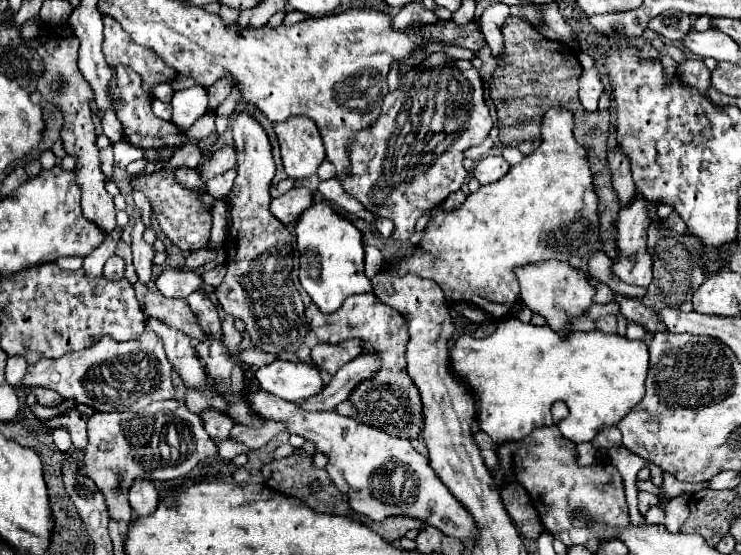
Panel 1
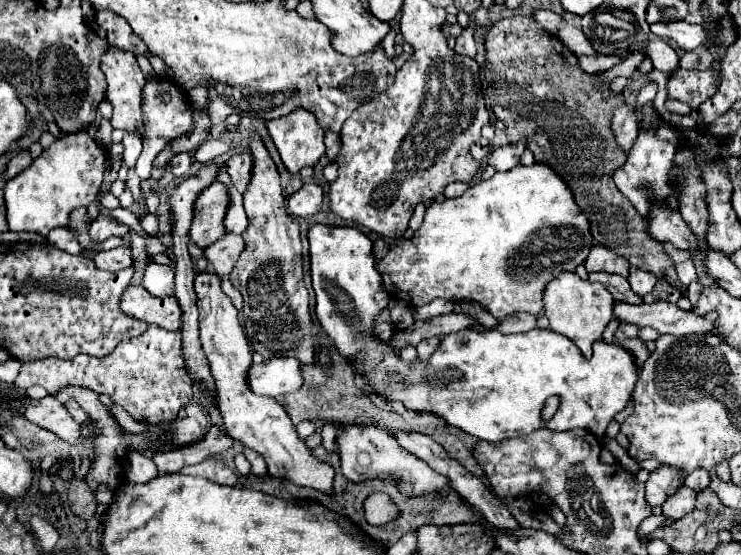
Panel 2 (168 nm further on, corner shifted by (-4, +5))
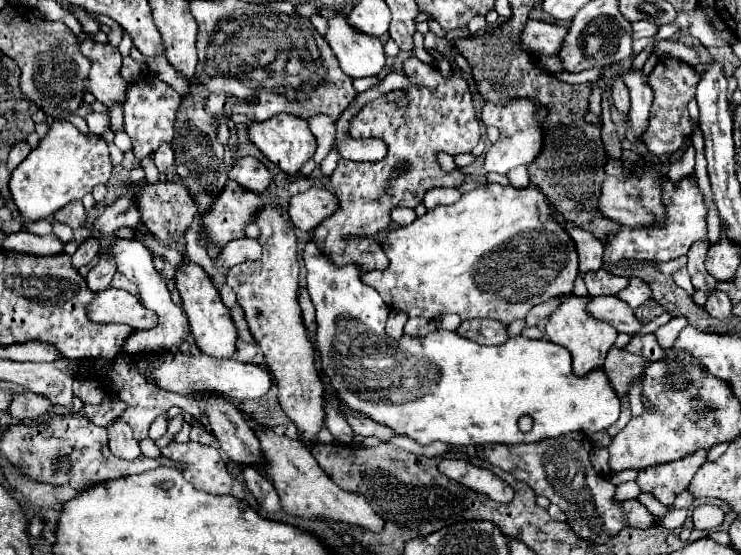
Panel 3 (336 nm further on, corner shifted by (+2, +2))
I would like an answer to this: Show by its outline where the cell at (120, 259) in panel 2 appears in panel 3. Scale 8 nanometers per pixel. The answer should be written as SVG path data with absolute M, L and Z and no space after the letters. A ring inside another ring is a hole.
M99 257L99 261L91 267L91 271L87 273L87 285L93 291L103 291L111 285L111 279L115 275L115 265L111 265L111 261L107 261L107 257Z

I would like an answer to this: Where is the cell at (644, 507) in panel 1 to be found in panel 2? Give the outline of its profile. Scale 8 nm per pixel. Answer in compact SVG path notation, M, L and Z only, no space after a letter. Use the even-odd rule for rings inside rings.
M659 466L651 472L645 484L645 500L651 506L661 506L669 496L673 496L685 482L685 472L675 466Z

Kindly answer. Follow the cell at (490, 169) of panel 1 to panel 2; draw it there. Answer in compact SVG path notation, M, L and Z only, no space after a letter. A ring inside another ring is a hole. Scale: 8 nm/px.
M525 138L519 140L519 142L515 142L515 144L499 146L499 148L495 148L495 150L489 154L487 162L489 162L489 166L493 166L497 172L511 170L513 166L519 164L519 158L521 158L521 154L523 154L525 148L527 148L527 140L525 140Z

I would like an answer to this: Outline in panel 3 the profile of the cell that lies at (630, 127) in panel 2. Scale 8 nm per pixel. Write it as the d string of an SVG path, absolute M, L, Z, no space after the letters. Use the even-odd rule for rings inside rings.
M621 79L611 81L611 97L613 97L613 105L617 107L617 111L627 115L627 109L629 109L629 91L627 91L627 87L625 87L625 83Z

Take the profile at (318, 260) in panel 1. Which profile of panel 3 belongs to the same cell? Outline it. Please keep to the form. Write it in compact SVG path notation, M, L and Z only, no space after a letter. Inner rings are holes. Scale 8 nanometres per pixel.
M309 241L305 251L303 251L303 259L305 259L305 267L307 267L307 291L309 297L315 305L315 313L317 313L317 351L321 353L321 367L325 377L333 383L333 389L337 391L337 397L347 403L351 409L357 409L361 413L365 413L369 419L383 423L387 427L391 427L395 433L401 435L409 435L411 439L415 439L421 445L429 445L433 441L443 441L447 445L489 445L489 443L505 443L505 445L513 445L513 443L535 443L541 439L549 439L549 437L559 437L563 433L571 433L571 431L581 431L581 433L597 433L597 431L605 431L609 425L613 425L619 419L619 397L611 385L611 379L607 377L605 369L591 369L591 373L577 377L571 369L571 355L567 353L567 349L563 349L563 345L555 345L547 339L529 339L529 337L513 337L507 339L503 345L477 345L469 339L463 339L459 335L455 335L453 331L433 331L427 337L407 337L403 335L401 339L393 341L391 337L385 335L385 321L389 317L389 307L383 303L381 295L365 285L361 281L361 267L355 263L343 265L343 267L335 267L335 263L323 255L323 251L319 251L319 247ZM529 413L533 417L533 429L523 433L517 427L517 421L521 415Z

